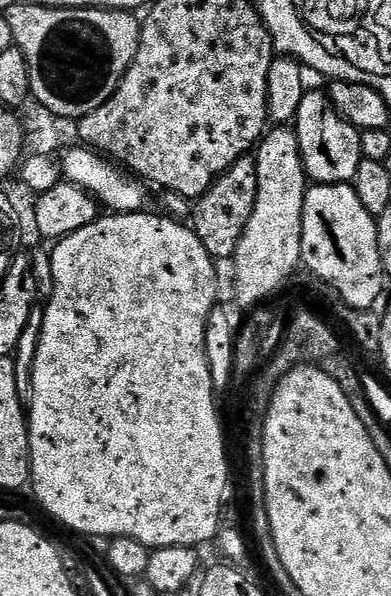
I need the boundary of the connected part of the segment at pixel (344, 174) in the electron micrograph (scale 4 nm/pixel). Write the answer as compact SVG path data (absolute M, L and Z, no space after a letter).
M311 89L300 100L298 114L292 123L292 129L298 135L302 167L306 170L307 179L314 184L336 184L337 182L353 183L357 169L363 160L360 148L360 132L352 124L348 124L334 111L329 97L318 90Z

